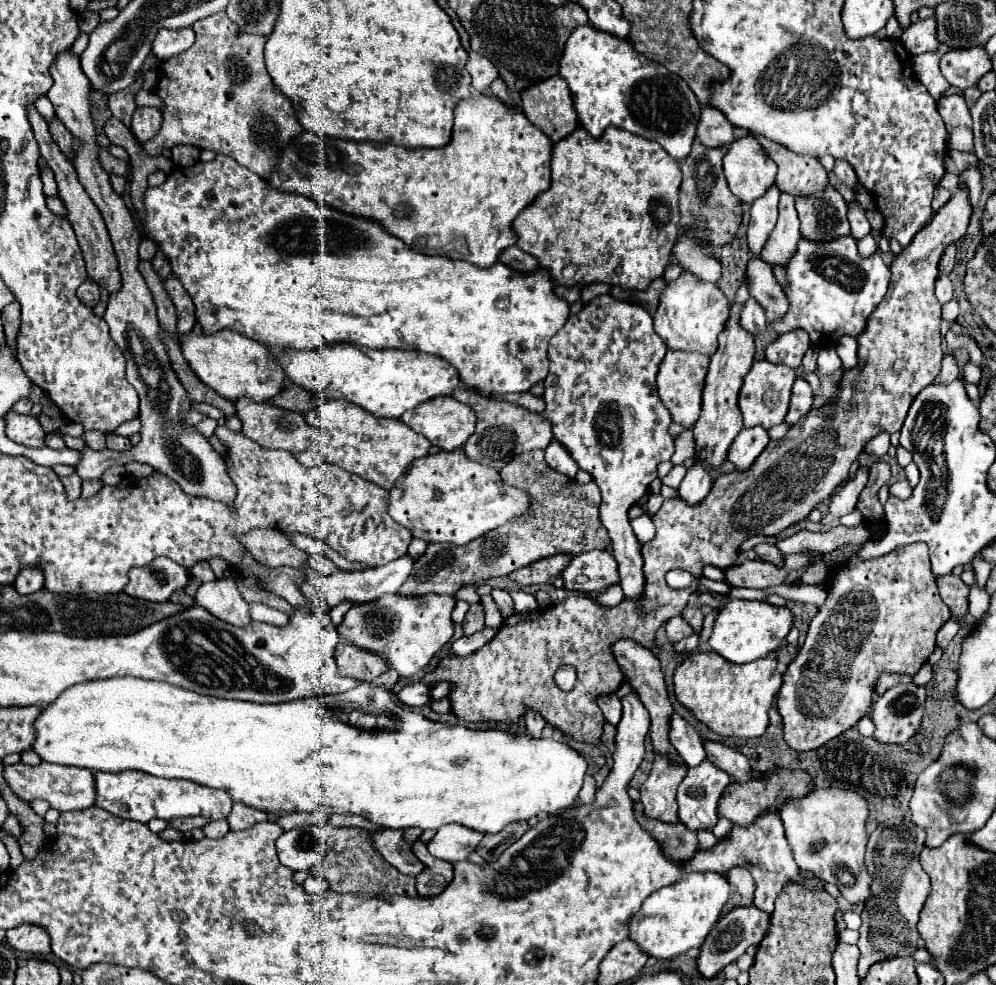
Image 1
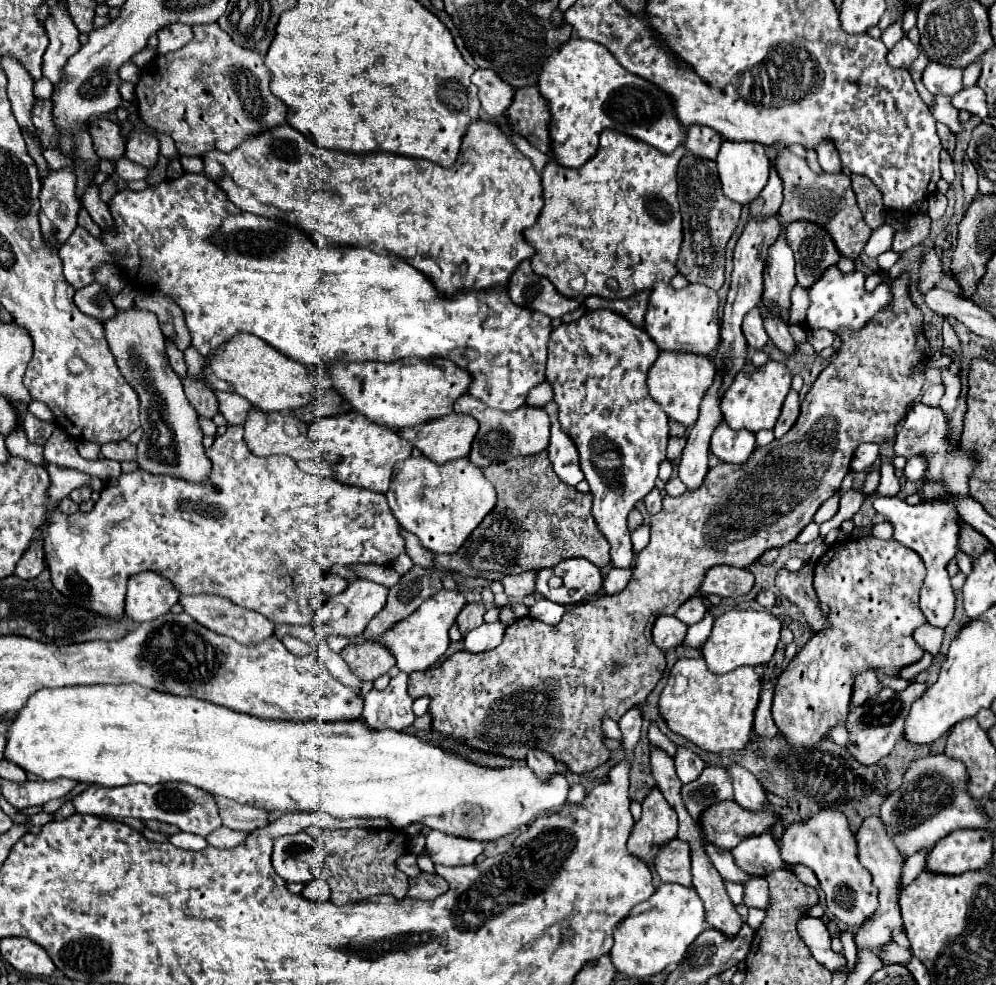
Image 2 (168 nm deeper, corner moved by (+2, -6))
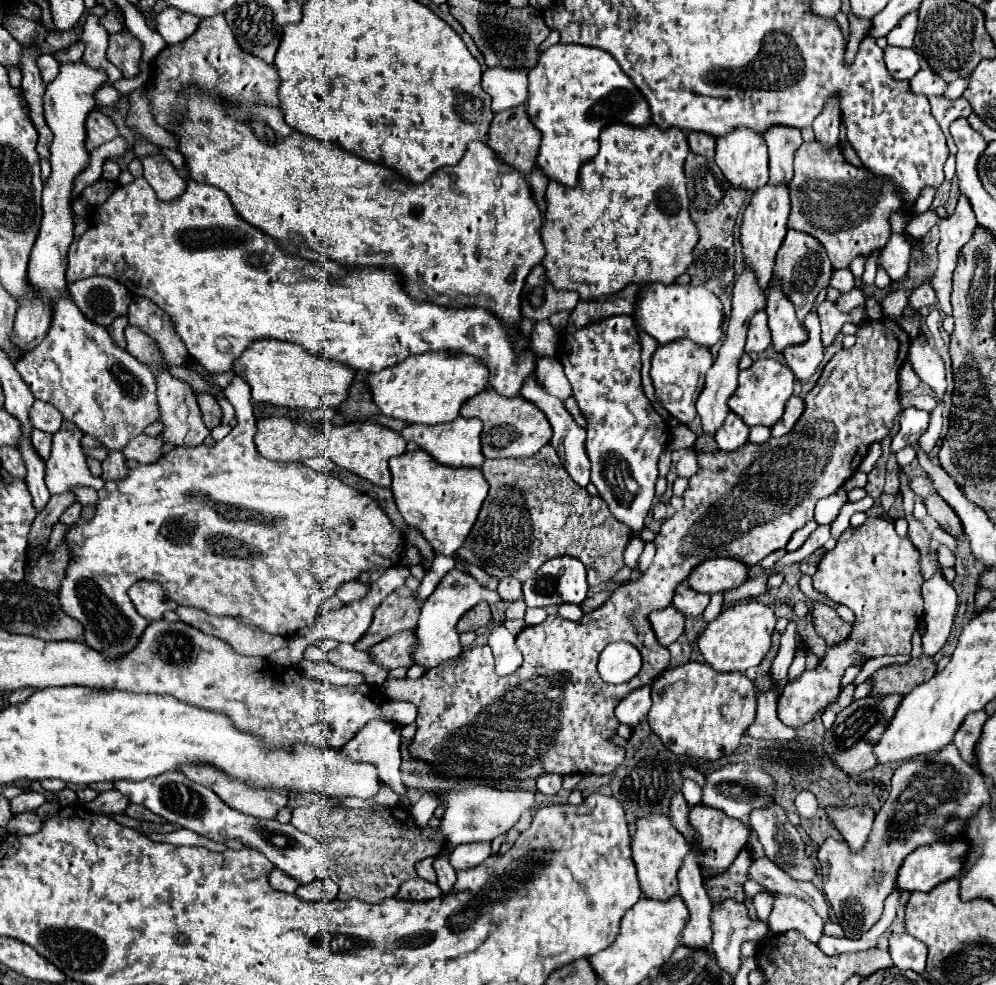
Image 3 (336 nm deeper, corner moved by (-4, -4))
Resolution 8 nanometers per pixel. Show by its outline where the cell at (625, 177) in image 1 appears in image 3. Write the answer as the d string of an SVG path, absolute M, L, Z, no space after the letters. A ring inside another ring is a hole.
M612 123L608 127L604 127L604 131L600 133L600 151L594 159L590 159L588 163L582 165L580 175L578 175L578 185L576 187L564 187L562 183L556 183L554 179L548 183L546 189L546 215L544 215L544 225L540 229L542 235L542 243L546 247L546 257L542 261L542 267L546 269L546 277L548 281L556 287L556 289L566 289L566 291L576 291L580 295L580 299L584 301L594 301L600 297L612 297L616 295L620 289L624 289L628 283L674 283L678 275L682 275L686 271L686 267L692 263L692 249L698 243L698 233L696 233L696 225L690 219L688 207L688 195L686 195L686 177L684 177L684 159L690 153L688 149L688 141L686 135L672 127L672 129L660 129L656 125L648 125L648 127L632 127L626 123Z

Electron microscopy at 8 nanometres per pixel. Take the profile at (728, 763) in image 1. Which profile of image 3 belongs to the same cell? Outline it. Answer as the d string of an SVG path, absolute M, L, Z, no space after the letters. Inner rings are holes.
M768 803L768 807L752 809L752 813L750 813L750 827L760 837L760 843L764 845L766 857L770 861L774 861L780 869L784 869L792 879L812 881L814 869L812 869L810 859L804 853L804 841L802 841L798 829L788 821L784 809L778 803Z

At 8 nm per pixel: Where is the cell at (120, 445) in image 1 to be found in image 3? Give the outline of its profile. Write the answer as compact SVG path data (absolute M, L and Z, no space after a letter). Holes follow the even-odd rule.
M138 435L134 437L124 449L126 459L136 459L138 463L154 463L160 459L162 451L162 439L160 437L148 437L148 435Z

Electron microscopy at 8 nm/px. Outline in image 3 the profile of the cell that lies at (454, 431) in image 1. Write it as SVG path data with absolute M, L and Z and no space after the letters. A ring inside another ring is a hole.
M456 417L452 423L440 423L436 427L410 425L400 435L406 441L414 441L420 449L424 449L426 453L430 453L442 465L452 465L452 467L480 467L484 463L484 457L482 457L482 451L480 451L480 433L482 433L480 419Z

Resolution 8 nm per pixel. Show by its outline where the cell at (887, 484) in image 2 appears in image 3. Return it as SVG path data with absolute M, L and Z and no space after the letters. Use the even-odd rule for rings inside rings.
M920 475L920 477L912 477L910 479L910 489L920 497L920 499L928 499L928 495L936 495L936 487L932 483L932 479L928 479L928 475Z

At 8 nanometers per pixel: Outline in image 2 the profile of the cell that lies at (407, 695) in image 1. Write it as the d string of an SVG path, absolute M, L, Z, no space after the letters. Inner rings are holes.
M400 673L398 677L390 679L386 689L372 689L366 695L362 719L368 729L402 731L414 723L416 717L412 713L412 697L406 693L406 681L408 675Z

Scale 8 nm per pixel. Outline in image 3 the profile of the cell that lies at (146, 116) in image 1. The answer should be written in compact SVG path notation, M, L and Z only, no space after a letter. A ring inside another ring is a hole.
M146 155L140 159L144 165L144 179L150 183L150 187L156 191L158 199L176 199L184 193L186 183L184 177L180 177L178 169L166 161L162 155Z

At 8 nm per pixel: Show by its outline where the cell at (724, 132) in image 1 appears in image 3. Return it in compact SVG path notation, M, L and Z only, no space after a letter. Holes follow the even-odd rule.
M690 131L688 133L688 145L694 153L704 155L708 159L714 159L714 149L716 149L716 137L710 133L700 133L700 131Z

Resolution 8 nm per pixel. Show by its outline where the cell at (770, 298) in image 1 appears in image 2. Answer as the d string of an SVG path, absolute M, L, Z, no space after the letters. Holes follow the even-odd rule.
M760 305L762 309L762 315L764 315L764 327L766 327L766 333L770 335L770 339L774 341L774 345L784 353L784 355L794 355L796 351L796 343L788 331L788 325L782 325L776 317L770 317L770 311Z

